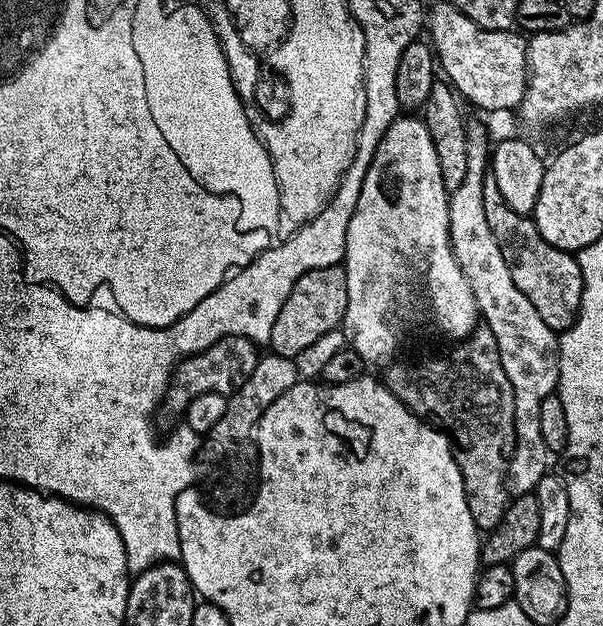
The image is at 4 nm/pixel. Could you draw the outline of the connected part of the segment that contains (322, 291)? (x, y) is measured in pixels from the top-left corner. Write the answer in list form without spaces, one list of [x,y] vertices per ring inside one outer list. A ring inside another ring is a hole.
[[[344,266],[311,269],[295,281],[291,293],[287,293],[287,301],[283,301],[283,309],[279,309],[279,317],[275,317],[275,325],[271,325],[271,337],[268,346],[272,354],[282,355],[296,360],[297,355],[313,347],[324,335],[340,328],[347,313],[347,273]]]

